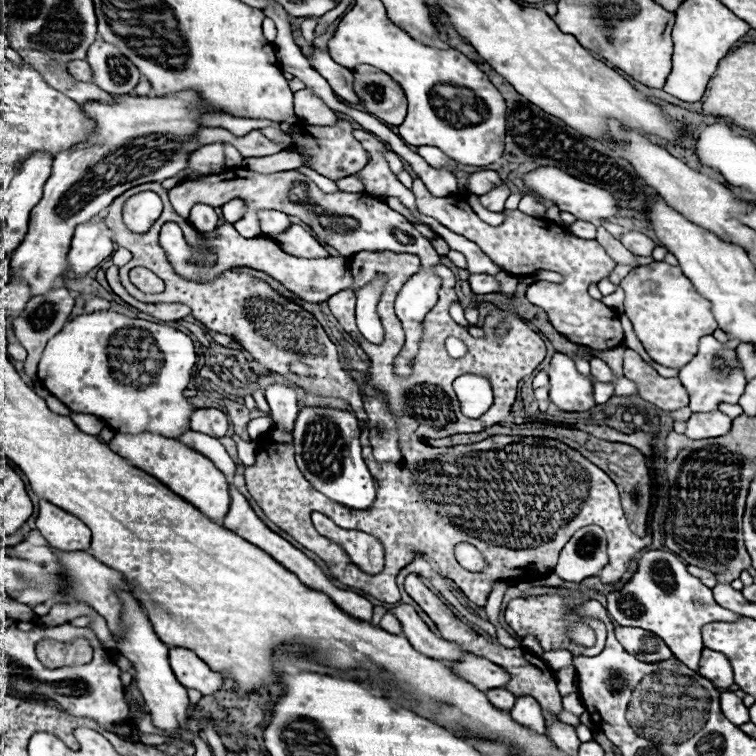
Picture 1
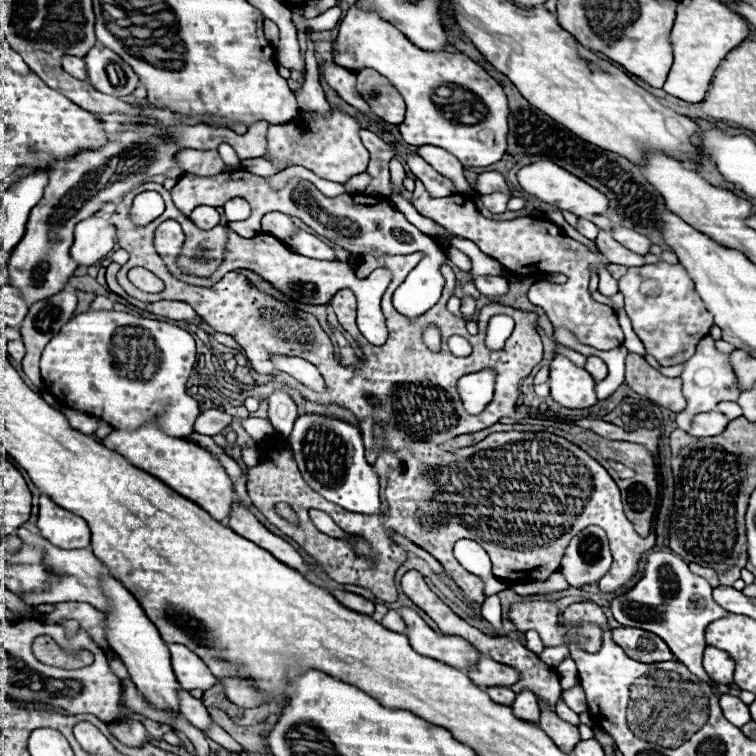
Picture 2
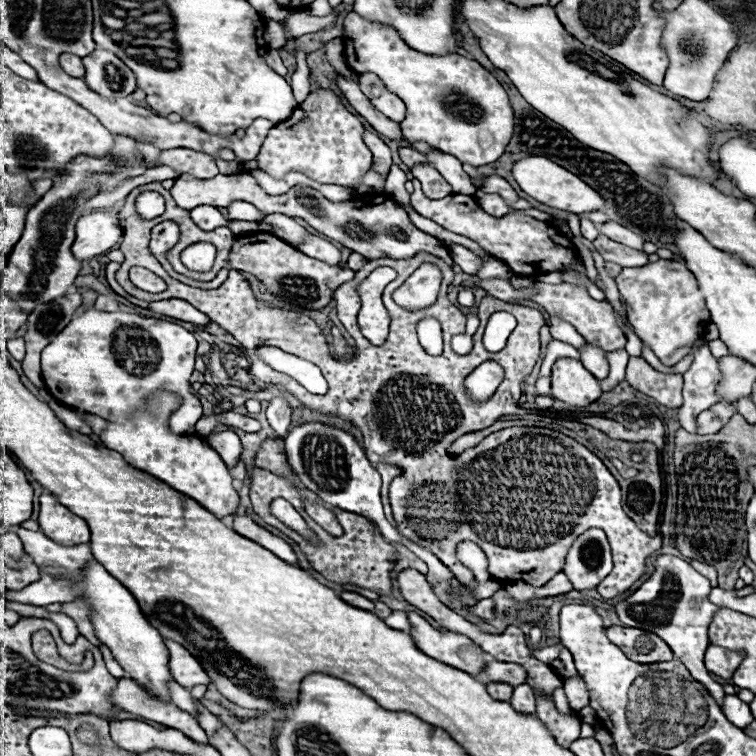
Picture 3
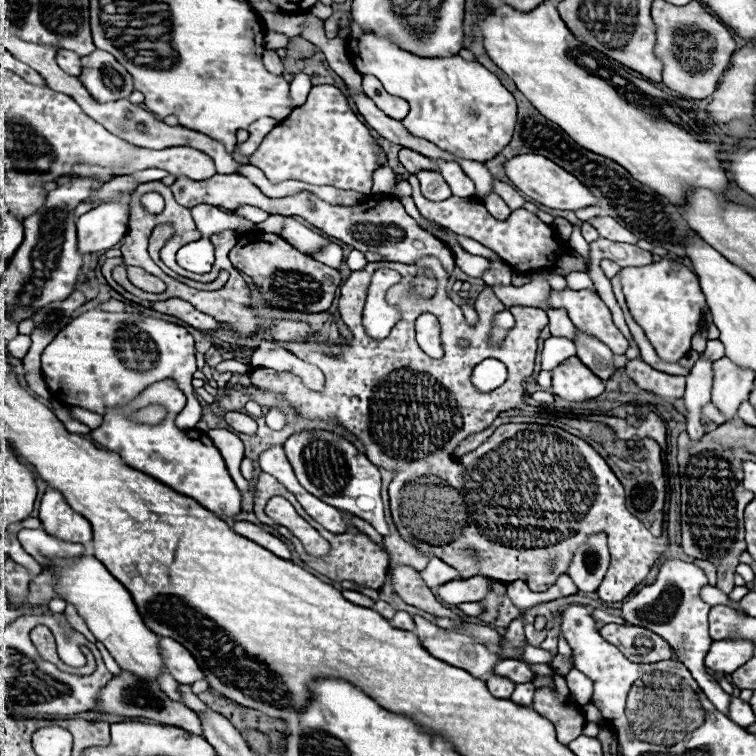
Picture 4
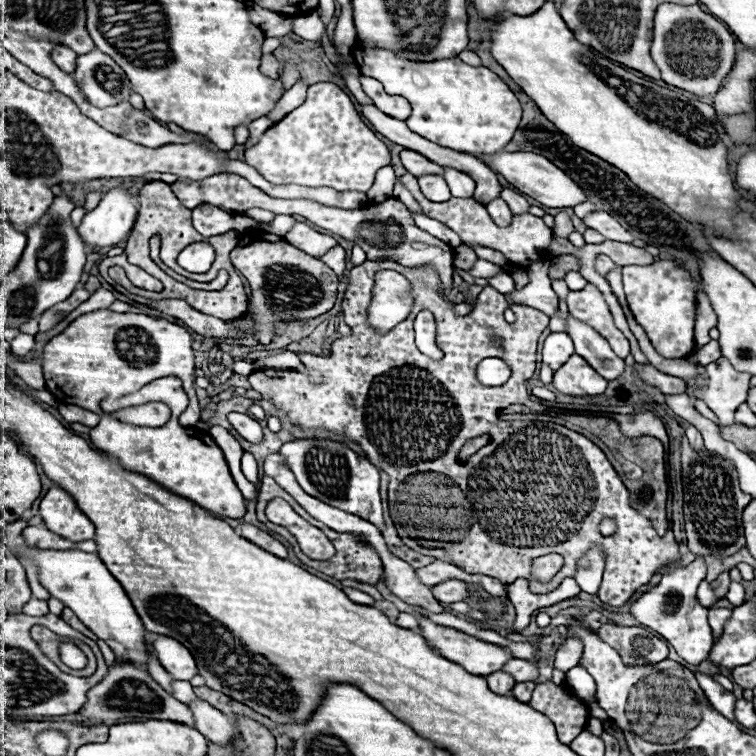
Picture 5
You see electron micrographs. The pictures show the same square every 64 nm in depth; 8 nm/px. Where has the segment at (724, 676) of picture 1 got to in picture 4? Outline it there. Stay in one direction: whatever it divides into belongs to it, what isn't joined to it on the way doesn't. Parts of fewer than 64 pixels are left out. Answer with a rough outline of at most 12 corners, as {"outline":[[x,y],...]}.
{"outline":[[746,638],[718,640],[706,666],[732,674],[754,656]]}

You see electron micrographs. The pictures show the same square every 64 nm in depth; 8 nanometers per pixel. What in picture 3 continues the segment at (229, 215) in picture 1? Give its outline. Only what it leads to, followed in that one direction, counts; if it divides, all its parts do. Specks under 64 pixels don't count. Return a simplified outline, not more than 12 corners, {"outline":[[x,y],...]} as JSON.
{"outline":[[248,202],[228,208],[232,220],[260,222],[266,218]]}

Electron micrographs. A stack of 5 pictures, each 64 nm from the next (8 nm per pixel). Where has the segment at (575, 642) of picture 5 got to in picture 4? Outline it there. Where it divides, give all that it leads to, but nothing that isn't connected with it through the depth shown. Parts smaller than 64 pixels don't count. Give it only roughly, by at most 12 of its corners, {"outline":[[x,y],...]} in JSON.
{"outline":[[556,654],[554,672],[566,676],[572,668],[572,658]]}

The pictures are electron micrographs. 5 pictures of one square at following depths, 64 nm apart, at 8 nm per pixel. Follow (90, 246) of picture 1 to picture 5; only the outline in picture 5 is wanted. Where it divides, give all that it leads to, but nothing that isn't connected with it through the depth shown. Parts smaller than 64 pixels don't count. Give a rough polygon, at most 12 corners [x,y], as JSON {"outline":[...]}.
{"outline":[[112,188],[78,228],[90,246],[126,240],[138,200]]}

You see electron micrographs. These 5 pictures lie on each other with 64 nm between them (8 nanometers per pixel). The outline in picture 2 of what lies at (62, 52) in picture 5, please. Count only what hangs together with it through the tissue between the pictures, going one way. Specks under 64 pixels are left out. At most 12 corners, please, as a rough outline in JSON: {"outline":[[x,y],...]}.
{"outline":[[64,56],[62,66],[70,76],[86,80],[82,58]]}

